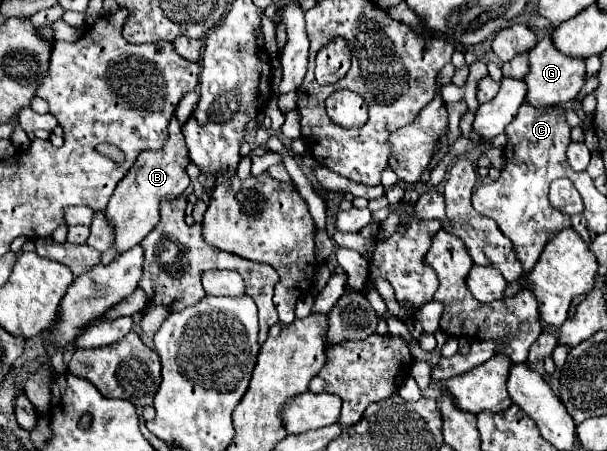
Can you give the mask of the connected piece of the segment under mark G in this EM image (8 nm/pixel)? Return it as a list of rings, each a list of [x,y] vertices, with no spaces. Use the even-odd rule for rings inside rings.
[[[545,36],[537,42],[537,46],[529,52],[531,72],[527,74],[527,100],[533,106],[555,106],[573,100],[585,84],[585,60],[573,58],[557,50],[551,36]]]

